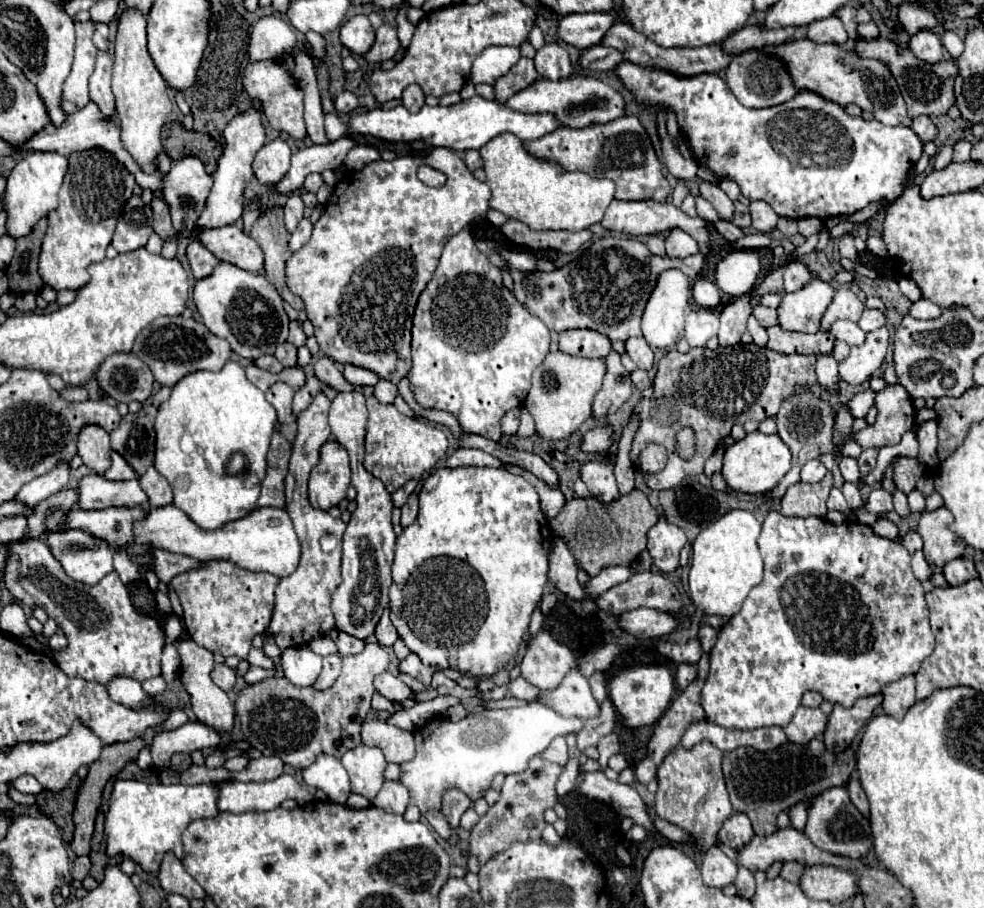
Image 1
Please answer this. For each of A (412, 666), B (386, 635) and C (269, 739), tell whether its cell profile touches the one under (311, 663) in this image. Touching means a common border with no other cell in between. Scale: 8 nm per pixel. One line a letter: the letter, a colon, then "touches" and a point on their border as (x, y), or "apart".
A: apart
B: apart
C: touches (295, 684)

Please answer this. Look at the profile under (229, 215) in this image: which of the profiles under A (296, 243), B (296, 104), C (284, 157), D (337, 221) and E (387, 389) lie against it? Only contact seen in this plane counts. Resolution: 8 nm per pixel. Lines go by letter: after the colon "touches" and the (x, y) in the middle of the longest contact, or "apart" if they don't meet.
A: apart
B: touches (260, 108)
C: touches (254, 157)
D: apart
E: apart

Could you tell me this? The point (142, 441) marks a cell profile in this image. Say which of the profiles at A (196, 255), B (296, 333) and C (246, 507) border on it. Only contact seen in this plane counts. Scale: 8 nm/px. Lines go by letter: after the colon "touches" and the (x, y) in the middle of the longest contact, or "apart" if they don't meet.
A: apart
B: apart
C: touches (155, 437)

